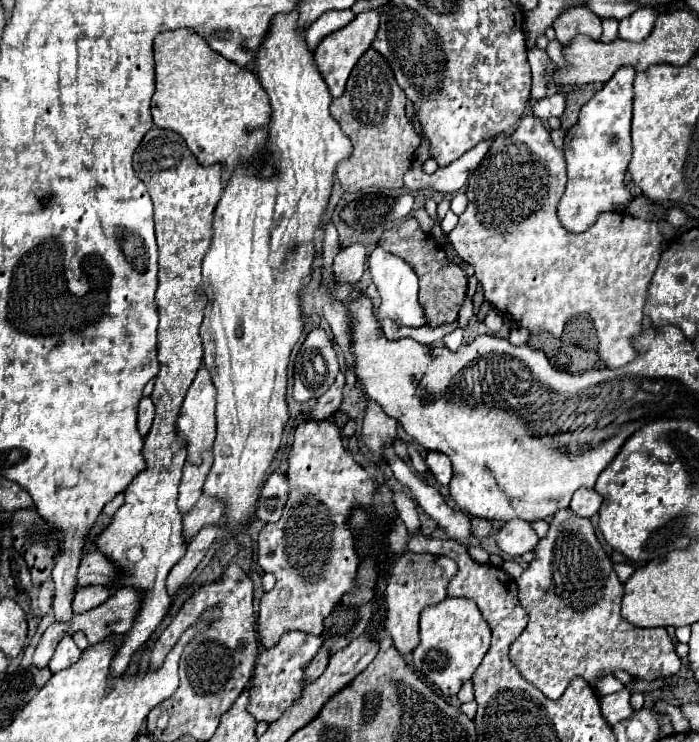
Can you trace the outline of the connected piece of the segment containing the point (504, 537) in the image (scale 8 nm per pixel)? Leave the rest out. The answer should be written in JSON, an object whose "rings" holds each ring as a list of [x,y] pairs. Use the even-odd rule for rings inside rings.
{"rings":[[[512,519],[500,527],[500,531],[496,535],[496,543],[506,555],[520,557],[522,553],[532,551],[536,547],[538,535],[534,535],[530,523],[522,521],[522,519]]]}

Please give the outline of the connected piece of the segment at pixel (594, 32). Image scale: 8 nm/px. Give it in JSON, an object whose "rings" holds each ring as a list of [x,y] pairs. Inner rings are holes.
{"rings":[[[584,5],[568,7],[562,15],[558,15],[558,19],[554,21],[552,27],[556,31],[556,39],[562,45],[570,43],[576,35],[588,35],[592,39],[600,39],[600,35],[602,35],[600,17],[594,15]]]}

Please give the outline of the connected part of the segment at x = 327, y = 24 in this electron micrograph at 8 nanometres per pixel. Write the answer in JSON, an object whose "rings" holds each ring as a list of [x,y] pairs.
{"rings":[[[344,9],[344,11],[328,11],[324,15],[320,15],[308,29],[306,29],[306,45],[310,51],[316,49],[316,45],[330,35],[332,31],[342,29],[342,25],[348,25],[352,19],[356,17],[356,13],[352,9]]]}

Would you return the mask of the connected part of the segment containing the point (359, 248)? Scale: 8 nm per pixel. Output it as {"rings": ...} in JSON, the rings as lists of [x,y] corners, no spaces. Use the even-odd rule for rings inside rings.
{"rings":[[[362,243],[344,247],[334,259],[334,275],[338,283],[360,281],[364,269],[366,269],[366,249]]]}

